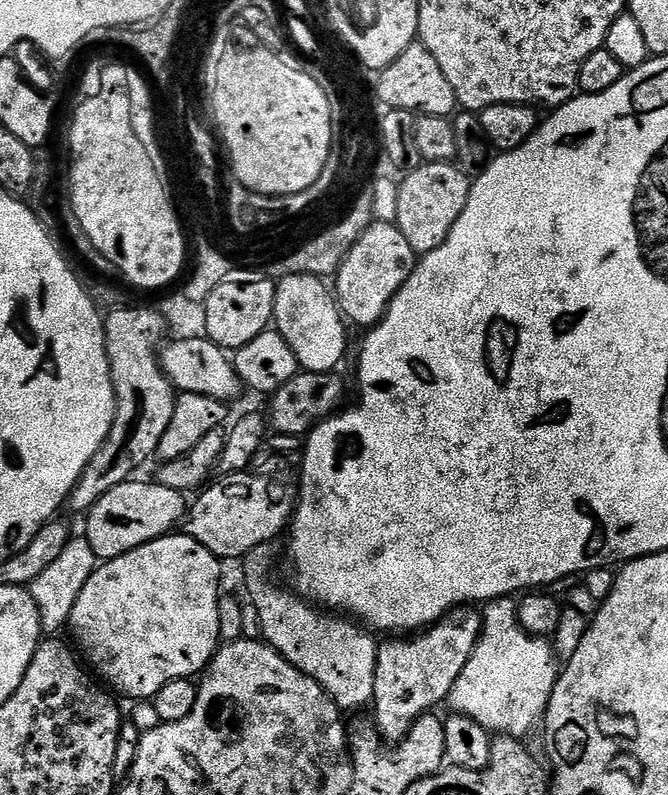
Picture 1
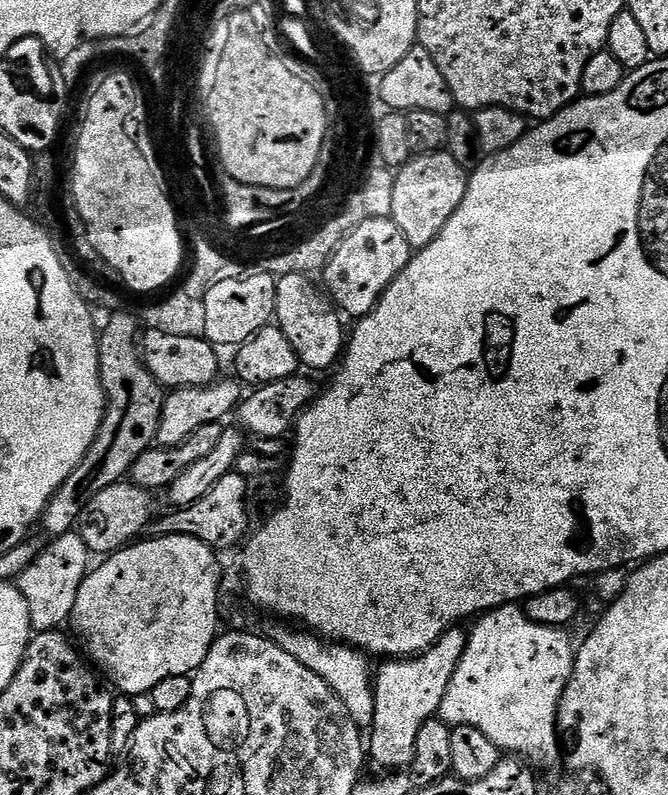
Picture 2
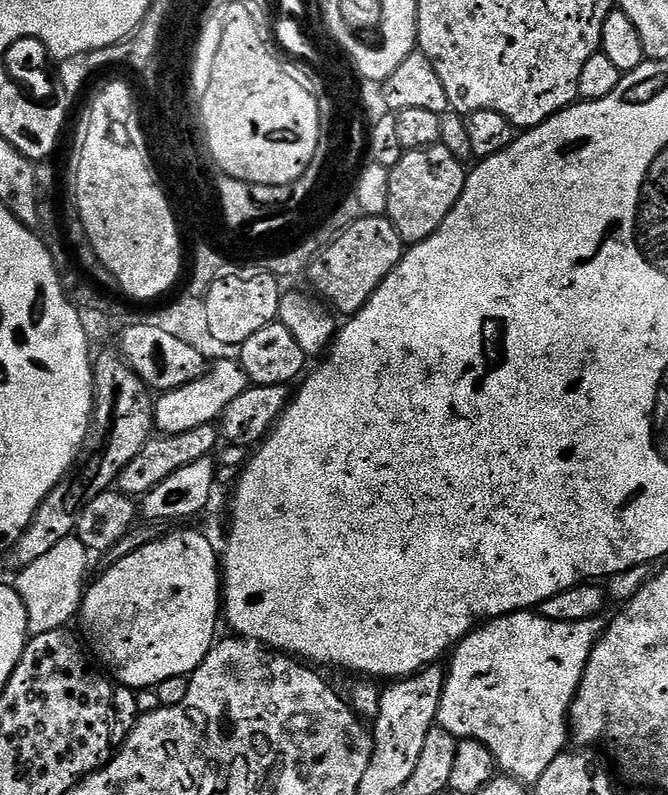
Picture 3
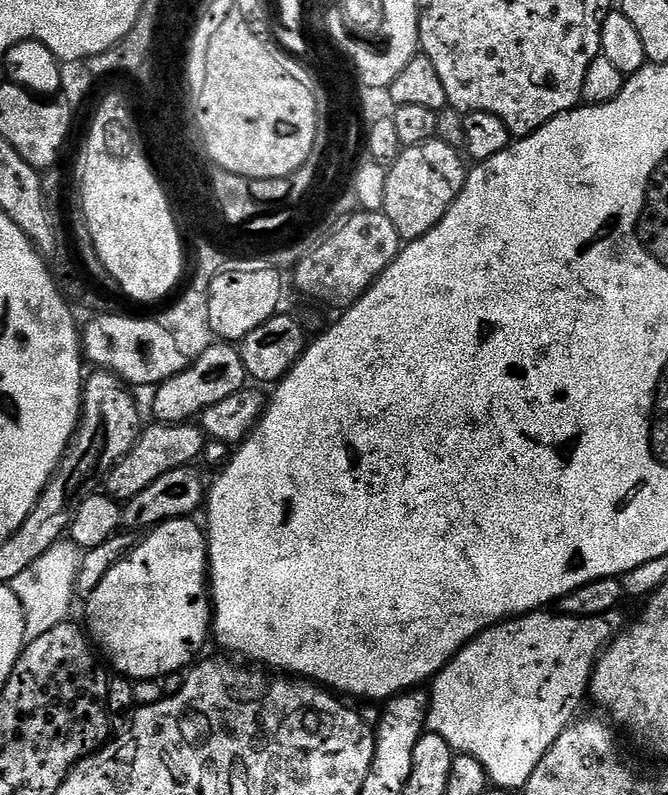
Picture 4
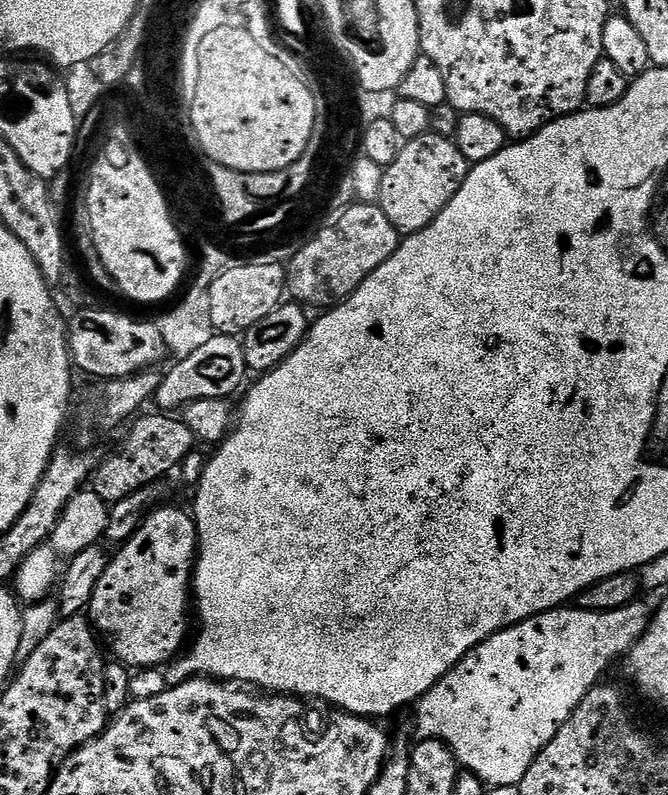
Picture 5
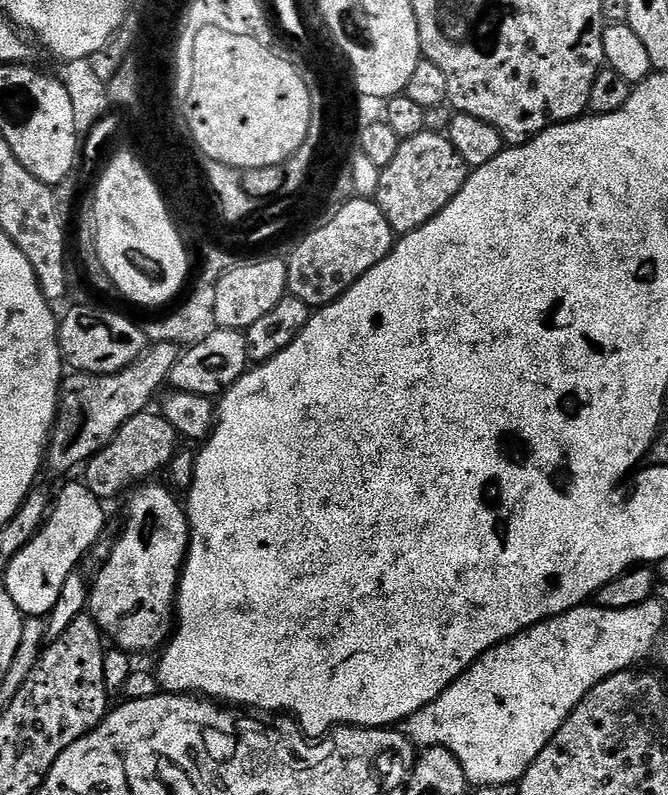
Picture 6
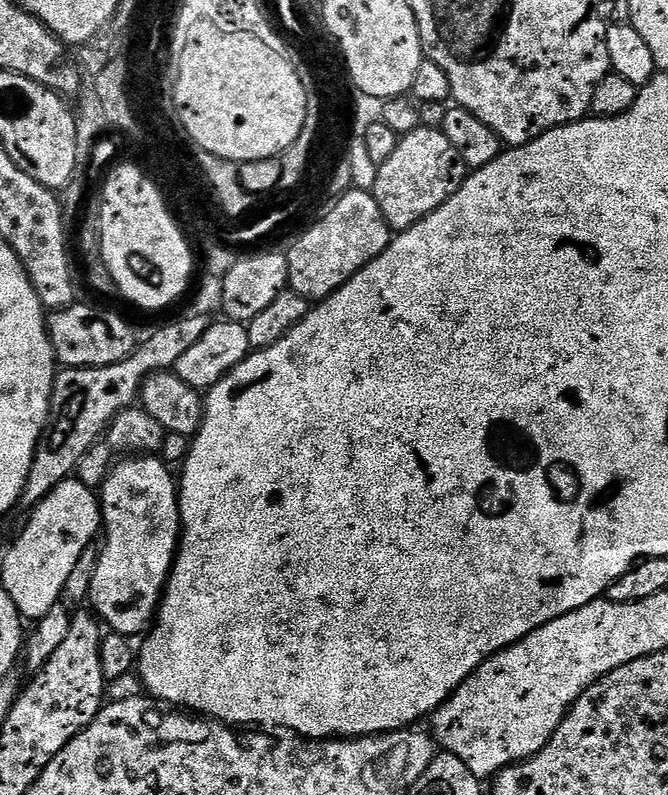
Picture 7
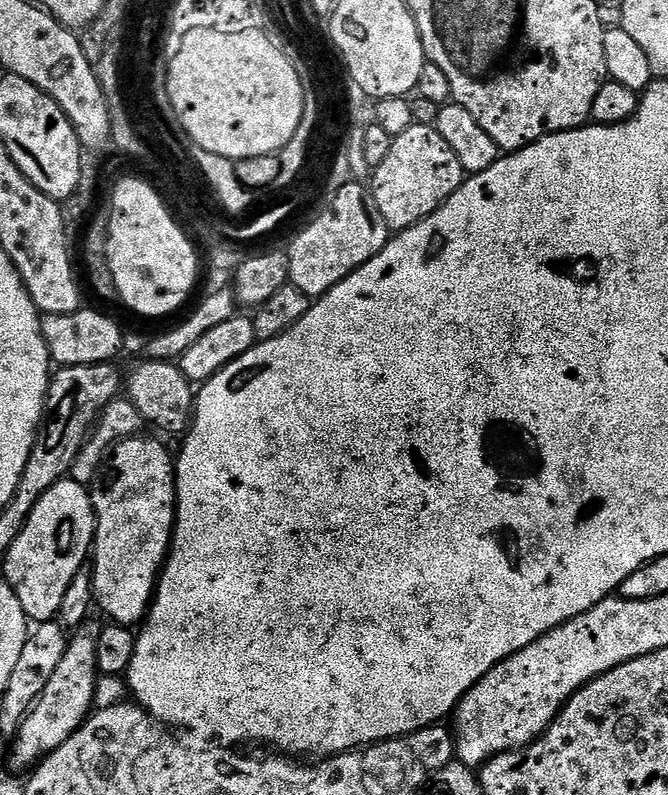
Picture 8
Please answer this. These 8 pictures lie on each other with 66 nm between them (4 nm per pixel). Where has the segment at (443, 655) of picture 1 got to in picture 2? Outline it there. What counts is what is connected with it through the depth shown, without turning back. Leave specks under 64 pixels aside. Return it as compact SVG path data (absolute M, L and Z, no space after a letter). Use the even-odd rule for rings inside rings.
M463 627L451 628L432 648L427 648L418 656L392 658L384 664L374 676L374 718L370 725L372 740L367 741L366 752L385 773L407 770L414 762L418 730L426 726L426 722L439 713L442 698L446 698L446 690L450 686L450 678L454 678L454 670L458 670L458 662L462 662L462 654L468 645L468 632Z

